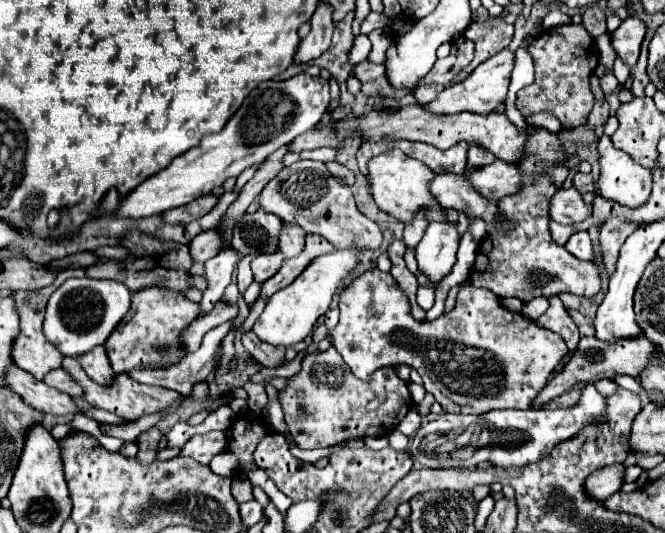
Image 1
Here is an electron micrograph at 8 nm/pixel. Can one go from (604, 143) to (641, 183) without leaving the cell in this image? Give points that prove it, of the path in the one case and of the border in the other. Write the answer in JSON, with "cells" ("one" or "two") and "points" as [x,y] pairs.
{"cells":"one","points":[[618,166]]}

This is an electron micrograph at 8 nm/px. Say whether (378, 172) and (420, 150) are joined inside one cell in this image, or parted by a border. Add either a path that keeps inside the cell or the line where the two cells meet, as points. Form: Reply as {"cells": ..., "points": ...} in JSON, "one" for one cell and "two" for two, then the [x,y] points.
{"cells":"two","points":[[366,177],[368,176],[368,159],[393,148],[399,148],[399,150],[408,154],[411,158],[420,160],[431,170],[434,170],[434,172]]}

